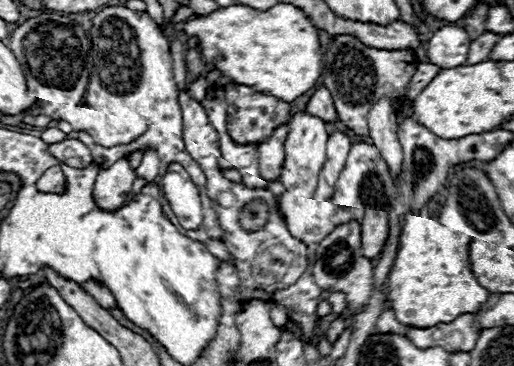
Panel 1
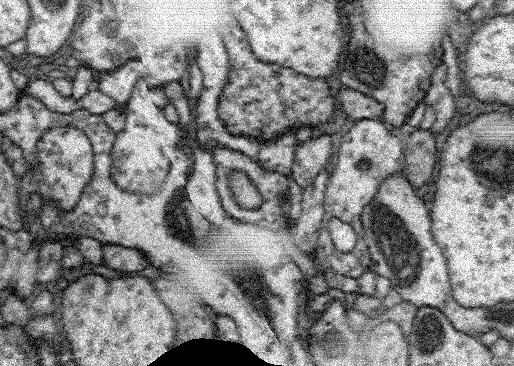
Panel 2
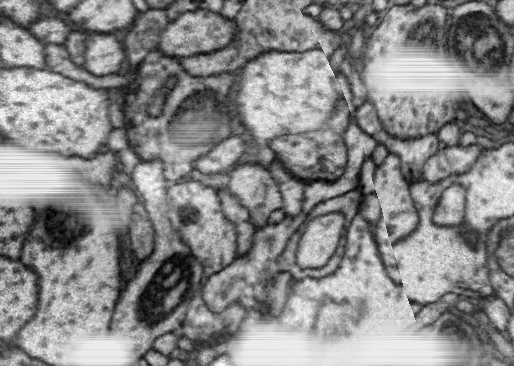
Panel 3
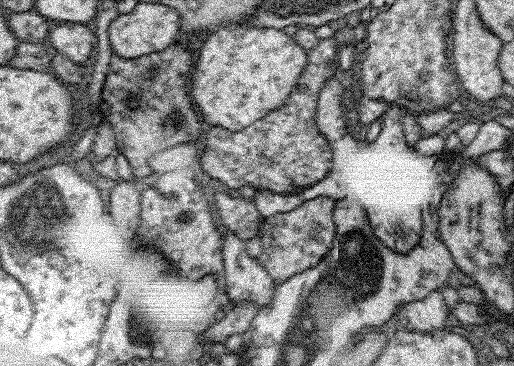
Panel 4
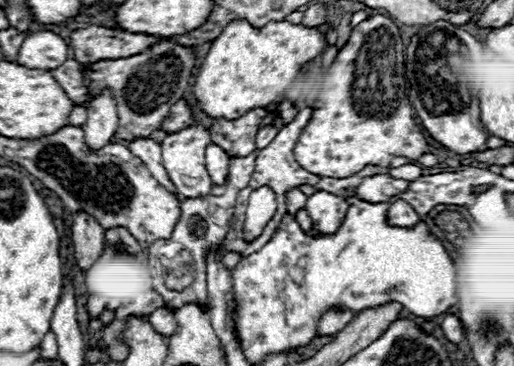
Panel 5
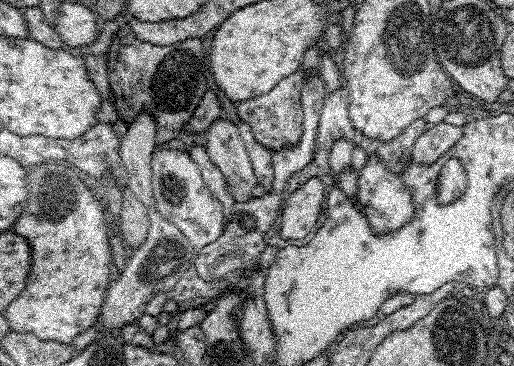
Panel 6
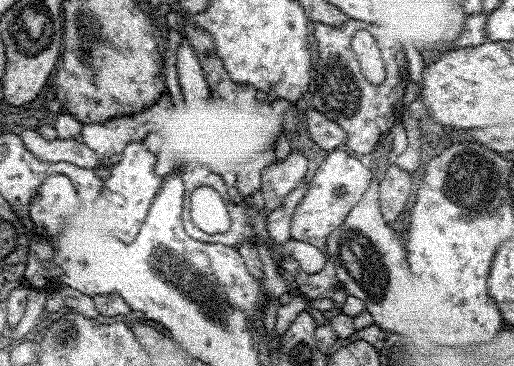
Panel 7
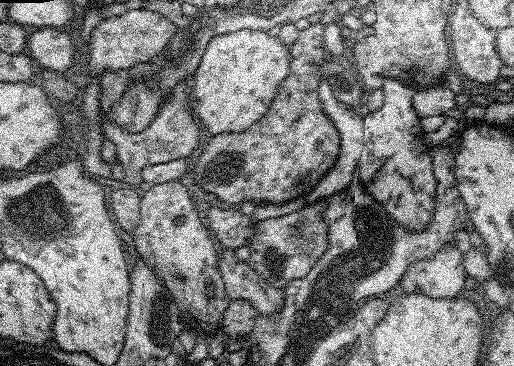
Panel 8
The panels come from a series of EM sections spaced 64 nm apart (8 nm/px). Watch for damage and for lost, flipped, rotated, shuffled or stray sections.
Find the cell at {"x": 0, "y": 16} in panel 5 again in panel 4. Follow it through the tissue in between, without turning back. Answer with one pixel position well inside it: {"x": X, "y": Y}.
{"x": 31, "y": 27}

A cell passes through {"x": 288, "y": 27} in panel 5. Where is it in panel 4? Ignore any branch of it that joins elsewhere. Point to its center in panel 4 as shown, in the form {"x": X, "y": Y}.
{"x": 241, "y": 74}

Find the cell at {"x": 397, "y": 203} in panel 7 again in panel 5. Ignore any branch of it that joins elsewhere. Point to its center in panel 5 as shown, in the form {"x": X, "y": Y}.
{"x": 88, "y": 239}

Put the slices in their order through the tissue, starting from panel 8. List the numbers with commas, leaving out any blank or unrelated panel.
8, 4, 2, 7, 3, 6, 1, 5

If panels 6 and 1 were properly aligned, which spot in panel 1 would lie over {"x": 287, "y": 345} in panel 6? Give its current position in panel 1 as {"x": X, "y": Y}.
{"x": 203, "y": 358}

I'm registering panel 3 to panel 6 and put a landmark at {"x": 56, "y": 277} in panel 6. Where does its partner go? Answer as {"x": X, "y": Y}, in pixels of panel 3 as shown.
{"x": 65, "y": 306}

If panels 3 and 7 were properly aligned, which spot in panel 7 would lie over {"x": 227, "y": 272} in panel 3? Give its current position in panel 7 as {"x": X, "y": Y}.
{"x": 299, "y": 243}

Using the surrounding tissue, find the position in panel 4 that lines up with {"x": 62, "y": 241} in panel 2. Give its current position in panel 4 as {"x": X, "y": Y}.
{"x": 477, "y": 297}

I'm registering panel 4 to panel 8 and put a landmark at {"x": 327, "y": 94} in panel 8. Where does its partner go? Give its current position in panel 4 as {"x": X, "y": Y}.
{"x": 328, "y": 107}

